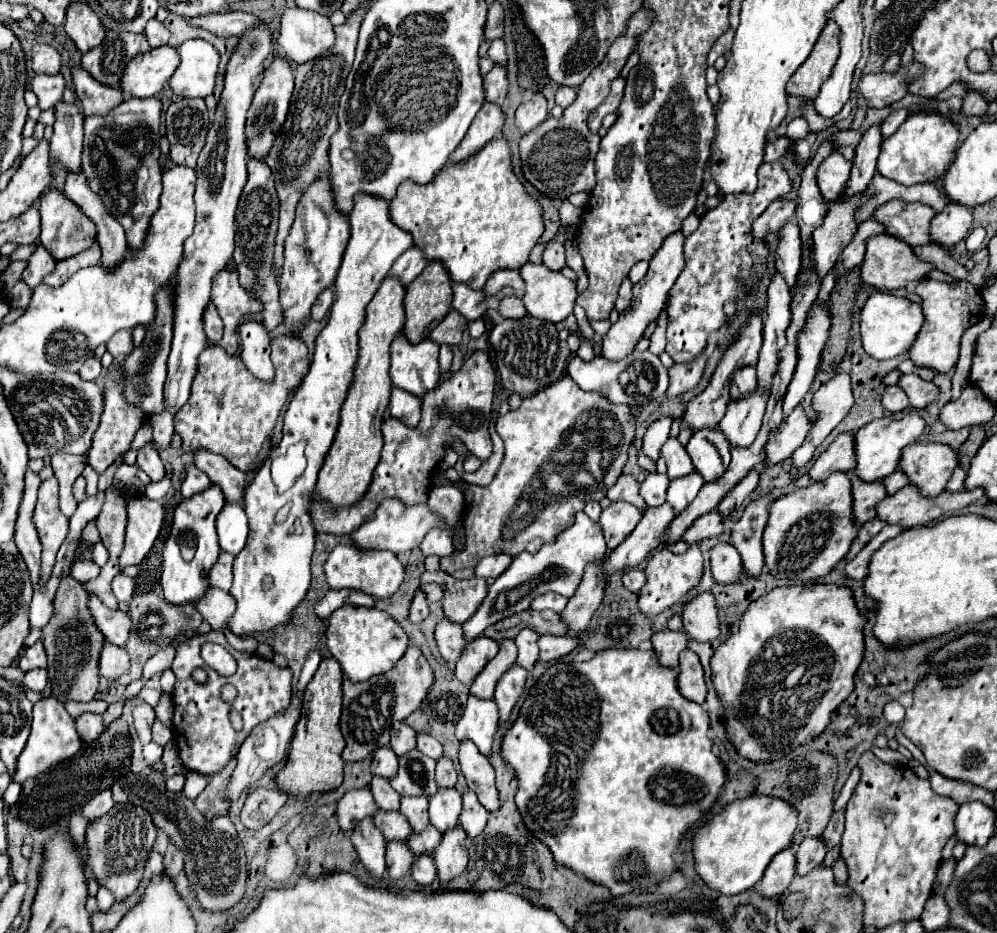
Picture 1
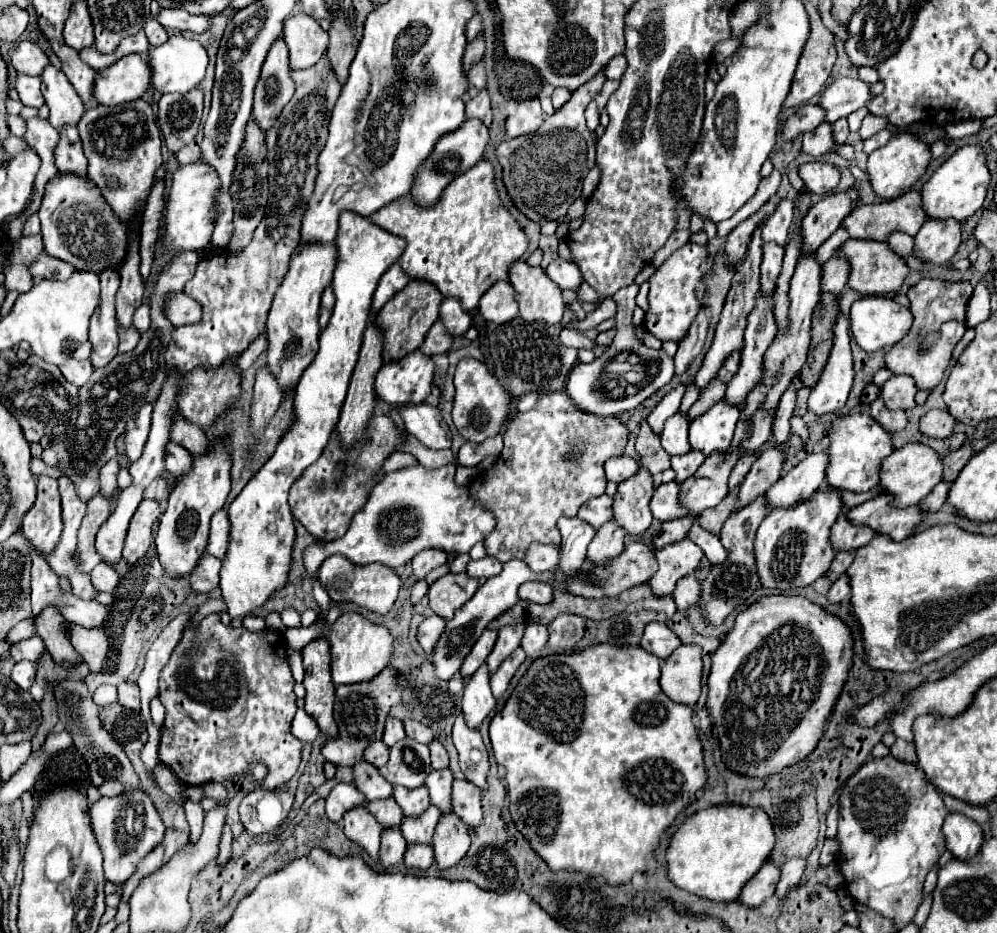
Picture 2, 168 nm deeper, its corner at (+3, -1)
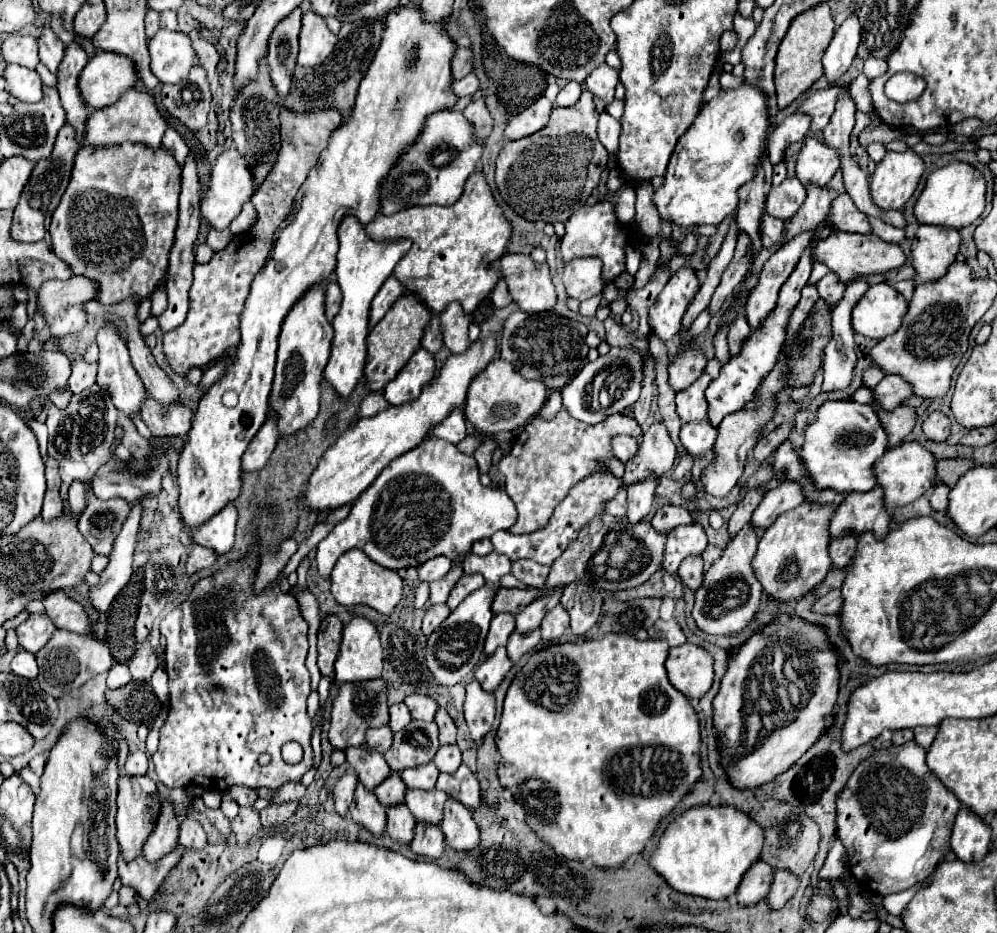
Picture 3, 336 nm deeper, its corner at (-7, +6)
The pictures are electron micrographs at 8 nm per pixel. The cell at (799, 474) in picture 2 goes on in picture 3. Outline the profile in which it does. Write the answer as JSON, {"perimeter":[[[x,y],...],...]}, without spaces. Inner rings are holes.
{"perimeter":[[[781,483],[763,495],[763,501],[753,511],[751,527],[755,531],[769,529],[781,513],[795,509],[801,503],[803,503],[803,497],[799,495],[799,491],[795,491],[795,487],[791,487],[791,483]]]}

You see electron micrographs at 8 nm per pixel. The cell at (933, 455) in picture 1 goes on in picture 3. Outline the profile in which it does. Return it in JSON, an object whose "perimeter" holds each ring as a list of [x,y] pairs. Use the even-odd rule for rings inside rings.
{"perimeter":[[[901,443],[893,449],[889,449],[881,459],[873,465],[877,485],[883,489],[883,503],[887,511],[893,511],[897,507],[905,507],[925,495],[933,487],[935,479],[935,457],[921,447],[919,443]]]}

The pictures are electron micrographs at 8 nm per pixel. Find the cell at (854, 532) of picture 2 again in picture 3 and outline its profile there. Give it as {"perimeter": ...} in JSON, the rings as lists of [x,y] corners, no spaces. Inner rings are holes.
{"perimeter":[[[847,535],[843,539],[833,539],[829,543],[829,555],[831,555],[833,567],[835,569],[847,567],[853,553],[855,553],[855,547],[857,547],[857,535]]]}

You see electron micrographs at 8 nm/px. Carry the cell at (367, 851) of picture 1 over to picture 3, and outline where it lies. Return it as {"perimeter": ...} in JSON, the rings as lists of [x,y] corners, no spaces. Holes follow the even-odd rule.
{"perimeter":[[[363,783],[357,785],[355,799],[349,807],[349,813],[351,813],[353,821],[357,821],[365,829],[369,829],[373,835],[381,837],[385,833],[385,823],[387,823],[385,807],[377,801],[373,791],[367,791],[363,787]]]}

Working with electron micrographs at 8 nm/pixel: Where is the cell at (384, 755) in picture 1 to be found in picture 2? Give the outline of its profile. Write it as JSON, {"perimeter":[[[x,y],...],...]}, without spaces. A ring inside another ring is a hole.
{"perimeter":[[[373,742],[367,750],[365,750],[365,756],[363,756],[369,764],[373,764],[375,768],[381,768],[389,762],[389,748],[383,744],[383,742]]]}

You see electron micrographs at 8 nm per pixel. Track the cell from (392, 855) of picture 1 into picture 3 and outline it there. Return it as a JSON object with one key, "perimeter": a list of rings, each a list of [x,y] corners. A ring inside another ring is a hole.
{"perimeter":[[[405,803],[387,807],[387,835],[393,841],[411,843],[413,829],[415,829],[415,819],[413,819],[411,811],[407,811]]]}

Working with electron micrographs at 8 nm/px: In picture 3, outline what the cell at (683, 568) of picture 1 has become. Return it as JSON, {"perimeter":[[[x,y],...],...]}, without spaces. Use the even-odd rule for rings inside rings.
{"perimeter":[[[693,521],[689,525],[679,525],[667,533],[663,569],[675,573],[679,563],[689,555],[701,555],[707,547],[707,535],[701,523]]]}

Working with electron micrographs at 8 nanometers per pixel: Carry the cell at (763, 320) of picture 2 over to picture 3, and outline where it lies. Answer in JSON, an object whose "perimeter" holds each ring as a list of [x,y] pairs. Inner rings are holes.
{"perimeter":[[[815,231],[799,233],[765,261],[759,283],[751,289],[749,301],[745,307],[751,327],[759,327],[759,323],[771,313],[771,307],[775,307],[775,299],[781,285],[793,273],[793,269],[801,259],[801,253],[809,247],[813,237],[815,237]]]}

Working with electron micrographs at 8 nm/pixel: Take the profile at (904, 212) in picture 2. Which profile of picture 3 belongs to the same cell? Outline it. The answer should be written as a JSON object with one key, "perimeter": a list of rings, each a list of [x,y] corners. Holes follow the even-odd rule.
{"perimeter":[[[847,193],[833,199],[825,223],[835,231],[847,231],[847,233],[869,233],[871,231],[867,215],[861,213],[853,205],[853,201]]]}

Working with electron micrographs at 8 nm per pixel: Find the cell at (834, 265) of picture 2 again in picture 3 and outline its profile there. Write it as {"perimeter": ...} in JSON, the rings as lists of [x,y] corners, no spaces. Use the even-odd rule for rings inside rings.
{"perimeter":[[[827,273],[827,275],[817,283],[817,291],[819,291],[819,297],[827,301],[829,307],[835,307],[835,305],[839,303],[839,299],[843,297],[845,285],[841,285],[839,279],[835,279],[835,275]]]}

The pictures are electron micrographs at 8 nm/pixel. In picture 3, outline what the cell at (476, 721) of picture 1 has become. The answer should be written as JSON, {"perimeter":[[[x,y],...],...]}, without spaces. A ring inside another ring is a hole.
{"perimeter":[[[497,647],[497,651],[493,655],[489,655],[479,665],[479,669],[475,671],[475,677],[479,677],[479,681],[483,683],[483,689],[493,693],[499,687],[499,683],[503,681],[503,677],[507,675],[509,669],[511,669],[511,661],[507,657],[507,649]]]}

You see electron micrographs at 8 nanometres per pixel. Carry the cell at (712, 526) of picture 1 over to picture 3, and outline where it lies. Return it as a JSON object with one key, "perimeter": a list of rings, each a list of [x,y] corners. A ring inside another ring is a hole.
{"perimeter":[[[669,503],[669,505],[663,505],[663,507],[657,509],[657,513],[651,519],[651,523],[653,523],[653,527],[657,531],[665,531],[667,533],[667,531],[671,531],[671,529],[675,529],[679,525],[693,523],[693,519],[691,519],[691,515],[689,515],[689,511],[685,507]]]}

